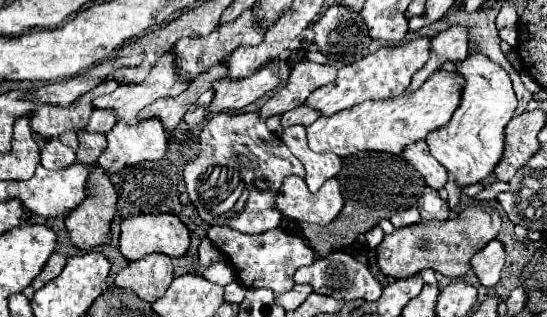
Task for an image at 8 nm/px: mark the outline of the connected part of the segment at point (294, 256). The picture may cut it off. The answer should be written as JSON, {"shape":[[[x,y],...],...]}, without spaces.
{"shape":[[[213,225],[213,227],[209,227],[207,237],[217,245],[217,249],[223,255],[229,257],[231,265],[237,271],[237,279],[241,279],[245,287],[251,287],[251,289],[269,287],[277,295],[293,289],[295,271],[299,267],[309,265],[309,263],[315,261],[315,251],[311,249],[311,245],[299,235],[285,233],[281,227],[269,229],[269,231],[261,233],[261,235],[245,235],[241,231],[231,229],[231,227]]]}

